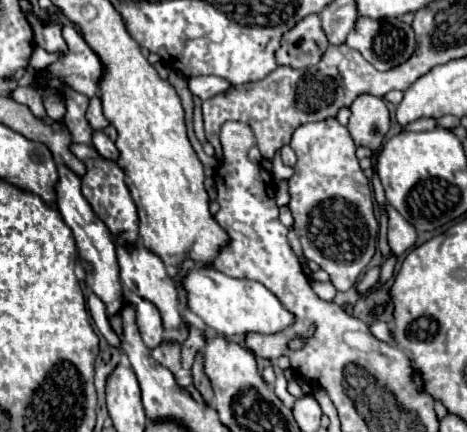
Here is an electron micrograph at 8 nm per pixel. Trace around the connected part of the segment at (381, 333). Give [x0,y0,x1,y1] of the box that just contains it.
[370,320,392,342]

